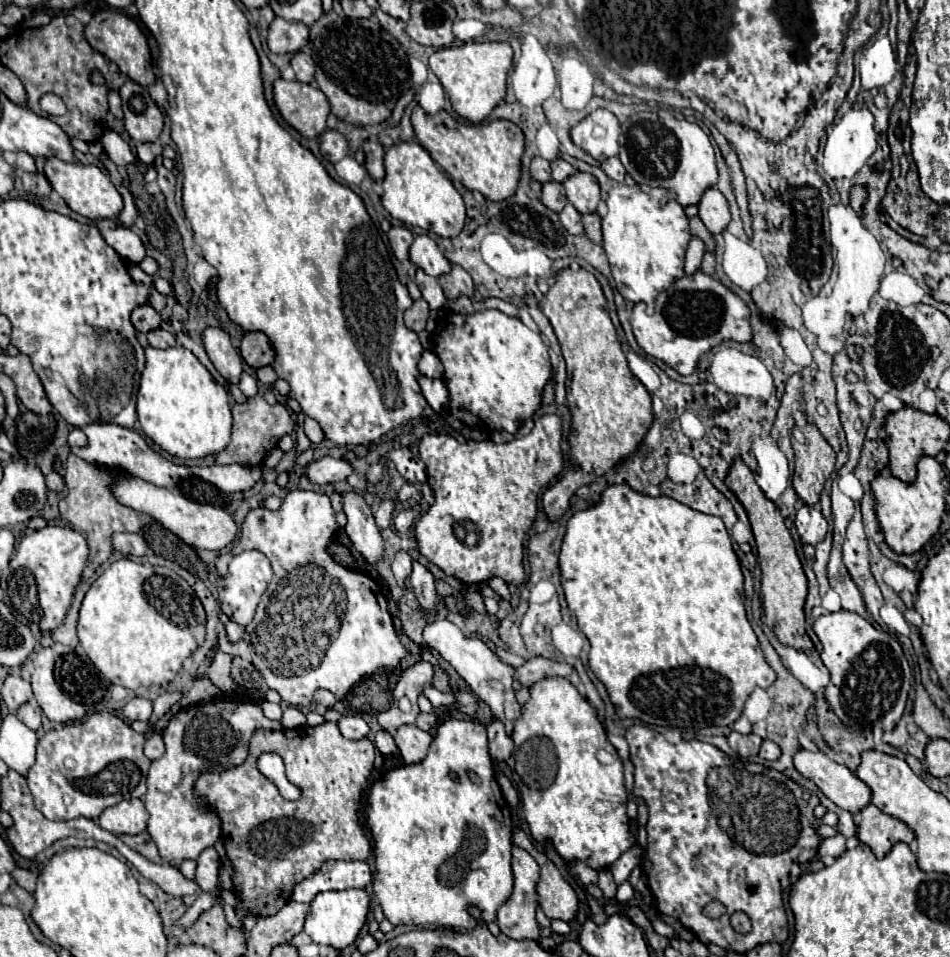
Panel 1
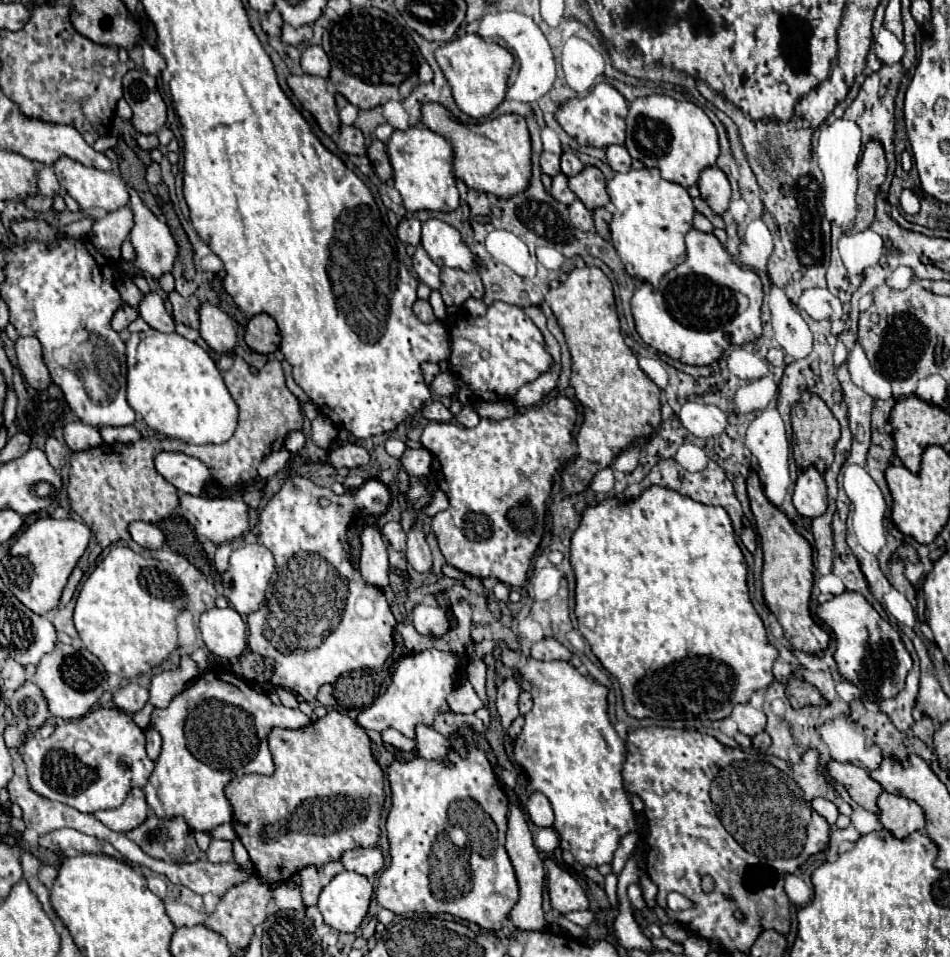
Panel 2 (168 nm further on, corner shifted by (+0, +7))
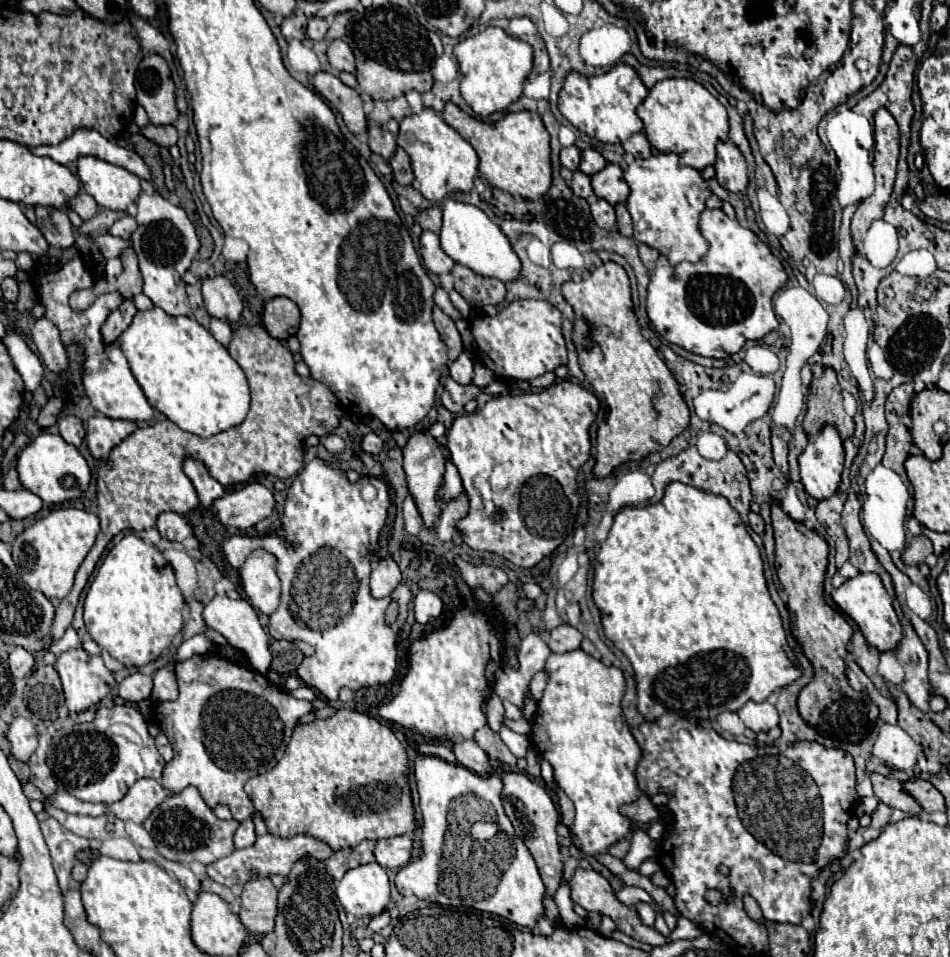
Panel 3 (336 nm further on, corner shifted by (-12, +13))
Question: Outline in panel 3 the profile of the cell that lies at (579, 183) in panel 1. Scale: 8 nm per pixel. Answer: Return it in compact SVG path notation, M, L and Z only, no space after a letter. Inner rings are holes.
M607 163L599 173L591 175L591 187L599 199L609 201L611 205L625 203L629 197L629 185L623 179L623 171L613 163Z

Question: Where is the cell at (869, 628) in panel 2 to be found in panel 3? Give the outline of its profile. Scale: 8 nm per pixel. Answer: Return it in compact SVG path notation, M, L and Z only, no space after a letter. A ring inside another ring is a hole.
M859 573L855 579L847 579L839 589L833 591L833 601L839 605L839 609L849 615L861 629L865 641L875 647L879 653L895 651L901 643L901 623L899 617L891 605L891 597L887 595L883 583L875 573Z

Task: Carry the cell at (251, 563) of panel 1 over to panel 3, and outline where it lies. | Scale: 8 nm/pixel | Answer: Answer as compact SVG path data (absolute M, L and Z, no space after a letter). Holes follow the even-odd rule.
M255 549L239 569L241 587L247 601L261 613L271 615L279 605L281 583L277 577L277 559L265 549Z

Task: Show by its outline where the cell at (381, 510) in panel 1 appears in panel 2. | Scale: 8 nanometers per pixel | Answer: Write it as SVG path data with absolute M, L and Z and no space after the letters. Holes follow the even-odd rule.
M391 521L383 527L383 535L387 537L387 541L397 549L397 551L405 551L405 541L407 541L407 535L401 527L401 523L397 521Z

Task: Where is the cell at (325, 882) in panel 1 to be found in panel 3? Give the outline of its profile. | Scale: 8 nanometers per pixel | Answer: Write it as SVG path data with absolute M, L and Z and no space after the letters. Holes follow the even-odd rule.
M407 835L379 839L373 849L373 855L381 867L399 869L411 859L411 839Z

